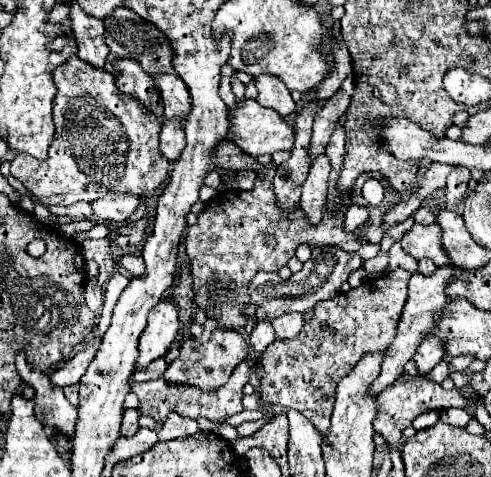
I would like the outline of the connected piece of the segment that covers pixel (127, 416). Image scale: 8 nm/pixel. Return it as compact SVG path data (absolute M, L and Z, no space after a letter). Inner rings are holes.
M128 408L124 412L124 420L122 420L122 436L134 436L136 430L138 430L138 410Z

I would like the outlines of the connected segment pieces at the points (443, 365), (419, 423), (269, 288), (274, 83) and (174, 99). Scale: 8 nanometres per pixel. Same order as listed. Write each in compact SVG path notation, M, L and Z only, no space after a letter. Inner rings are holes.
M440 360L428 376L434 378L436 382L442 382L444 378L448 378L448 374L450 374L450 364L448 364L448 360Z
M430 410L418 416L412 423L416 430L422 430L433 426L439 420L439 411Z
M338 246L312 248L312 258L304 262L304 268L292 274L288 280L280 278L274 272L258 272L248 286L248 296L256 308L264 310L266 320L274 320L284 312L306 312L312 310L316 302L338 296L342 282L346 282L348 274L358 268L360 268L360 256L356 252L350 254Z
M262 74L256 76L254 80L256 88L258 88L258 102L266 108L274 108L276 112L280 112L282 116L290 116L292 112L296 112L296 102L290 96L290 90L286 88L286 84L272 74Z
M158 76L158 90L164 104L164 116L166 118L180 118L186 120L186 116L192 110L190 90L178 76Z

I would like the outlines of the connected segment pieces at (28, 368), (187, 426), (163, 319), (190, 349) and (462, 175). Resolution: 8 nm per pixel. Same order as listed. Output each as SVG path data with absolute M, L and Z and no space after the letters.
M22 350L16 356L16 368L22 380L36 388L36 396L34 396L36 412L38 412L38 418L46 424L46 428L50 428L50 434L60 432L60 434L72 436L78 410L66 400L62 388L50 382L48 372L34 370L32 364L26 360L26 352Z
M170 412L170 416L164 422L162 432L158 434L160 440L174 440L174 438L182 438L182 436L192 436L198 432L196 420L192 418L184 418L178 412Z
M164 298L150 310L148 326L138 342L136 368L146 368L152 360L162 358L172 346L178 334L178 304L172 298Z
M216 328L206 342L198 342L196 338L186 338L180 348L180 356L168 366L164 372L164 380L170 382L182 382L182 384L194 384L202 390L214 390L226 384L228 376L232 374L232 368L236 368L242 360L248 356L248 344L244 336L236 330Z
M454 166L454 170L448 176L448 184L446 184L446 206L448 208L452 208L456 202L464 198L468 180L470 180L470 170L462 166Z

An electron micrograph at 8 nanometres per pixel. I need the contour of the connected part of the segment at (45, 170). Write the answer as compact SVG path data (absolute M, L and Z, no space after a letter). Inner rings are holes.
M72 56L64 64L54 70L56 76L56 98L54 98L54 126L56 134L48 150L46 160L36 160L30 154L18 154L12 160L10 174L18 178L28 192L32 192L44 206L70 206L80 200L92 202L110 192L116 194L134 194L134 196L150 196L156 188L160 188L170 172L170 164L158 152L158 136L162 130L162 122L154 112L146 108L138 98L130 94L116 92L116 80L104 68L96 68L86 64L78 56Z

